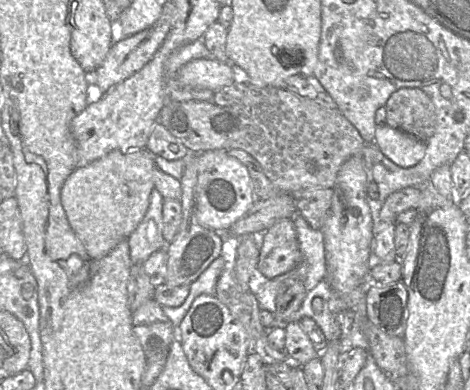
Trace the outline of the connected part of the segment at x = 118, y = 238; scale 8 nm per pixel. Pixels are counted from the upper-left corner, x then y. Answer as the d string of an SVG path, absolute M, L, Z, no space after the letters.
M147 149L137 150L114 150L106 156L88 164L87 166L77 167L66 179L61 189L61 201L65 209L69 223L78 239L83 243L88 254L95 259L100 259L110 253L122 240L128 239L130 235L137 229L144 219L150 205L150 198L155 189L154 168L156 167L155 156Z

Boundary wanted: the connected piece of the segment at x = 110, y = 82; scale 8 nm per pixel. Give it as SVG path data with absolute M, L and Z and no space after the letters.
M171 1L163 5L160 19L150 28L137 34L128 36L112 45L102 65L96 70L96 84L99 94L105 95L113 87L124 82L149 63L177 20L177 8Z

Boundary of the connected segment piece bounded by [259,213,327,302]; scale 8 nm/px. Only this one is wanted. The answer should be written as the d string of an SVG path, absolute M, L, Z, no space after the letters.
M296 213L293 221L297 230L301 261L291 271L275 279L266 279L259 284L259 289L269 289L273 298L277 299L279 288L286 280L301 280L307 293L327 277L324 234L313 229L305 218Z

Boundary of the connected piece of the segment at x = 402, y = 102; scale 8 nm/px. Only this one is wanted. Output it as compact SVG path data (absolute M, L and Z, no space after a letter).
M401 88L386 103L387 123L392 128L427 142L435 133L436 114L430 97L420 88Z

